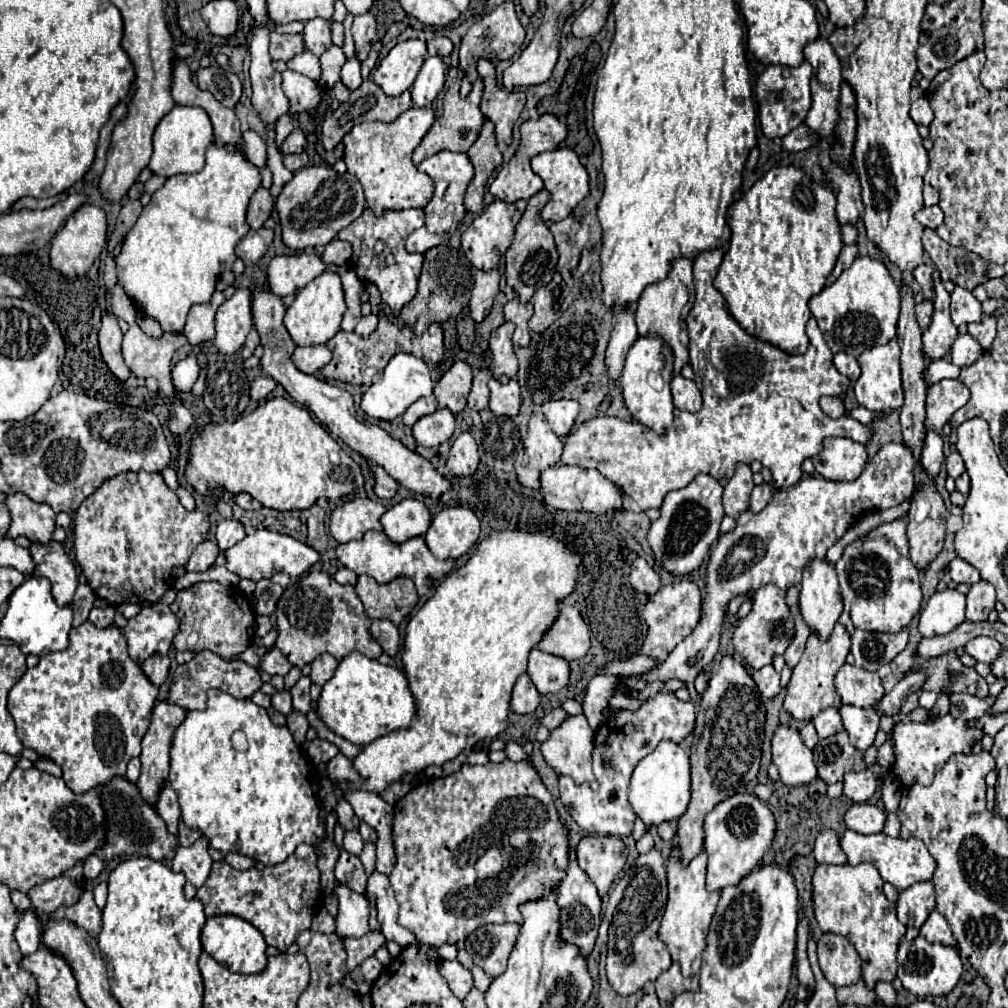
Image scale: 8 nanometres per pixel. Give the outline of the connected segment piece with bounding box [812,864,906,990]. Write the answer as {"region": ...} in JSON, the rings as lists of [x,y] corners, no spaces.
{"region":[[[818,864],[812,878],[814,916],[818,926],[822,932],[842,932],[854,944],[862,958],[862,980],[870,990],[876,990],[878,982],[892,984],[896,978],[898,942],[906,934],[906,926],[896,918],[896,906],[894,902],[886,900],[882,884],[884,880],[870,864]]]}

